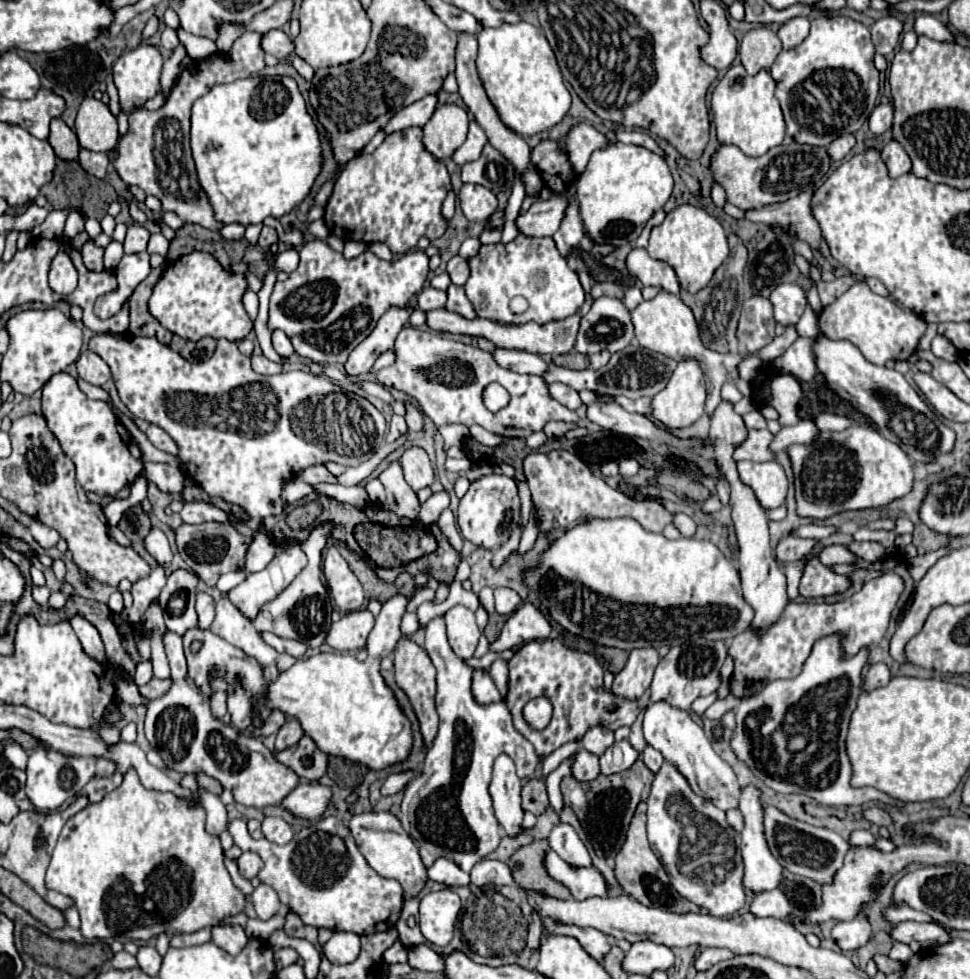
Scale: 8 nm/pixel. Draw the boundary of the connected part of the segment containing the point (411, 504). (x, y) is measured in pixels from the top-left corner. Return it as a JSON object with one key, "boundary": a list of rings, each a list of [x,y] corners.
{"boundary":[[[392,462],[388,470],[380,474],[380,482],[386,488],[386,502],[384,510],[390,510],[404,518],[416,518],[420,512],[420,502],[416,498],[416,492],[406,484],[402,476],[402,466],[398,462]]]}

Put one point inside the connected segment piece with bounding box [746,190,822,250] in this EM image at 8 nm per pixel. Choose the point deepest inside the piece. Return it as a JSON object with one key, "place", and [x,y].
{"place":[795,214]}

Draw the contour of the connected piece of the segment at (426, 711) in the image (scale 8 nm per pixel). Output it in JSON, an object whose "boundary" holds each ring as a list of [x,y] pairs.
{"boundary":[[[402,638],[402,640],[398,640],[396,650],[394,650],[394,672],[396,672],[398,686],[406,692],[406,696],[410,698],[410,702],[416,710],[420,730],[422,730],[422,736],[424,736],[424,744],[426,744],[426,748],[430,748],[434,738],[436,738],[436,732],[438,732],[438,714],[436,714],[436,706],[434,706],[436,668],[432,664],[432,660],[428,658],[428,654],[418,644],[414,644],[408,638]]]}

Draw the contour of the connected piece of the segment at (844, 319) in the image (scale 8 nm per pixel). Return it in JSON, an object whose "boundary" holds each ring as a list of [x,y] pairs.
{"boundary":[[[864,282],[848,288],[820,314],[820,330],[832,340],[850,340],[872,364],[884,366],[888,360],[908,360],[926,332],[926,322],[914,312],[904,310],[892,298],[874,294]]]}

